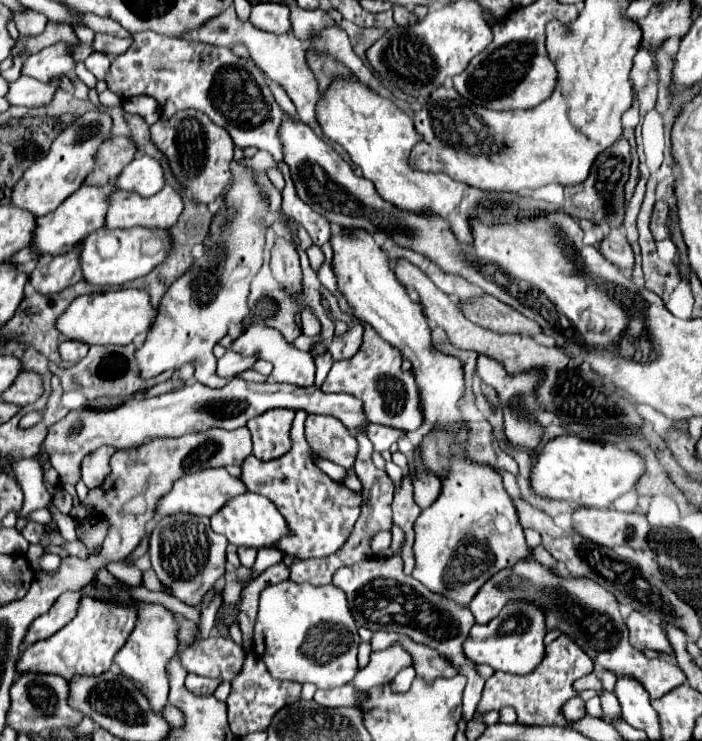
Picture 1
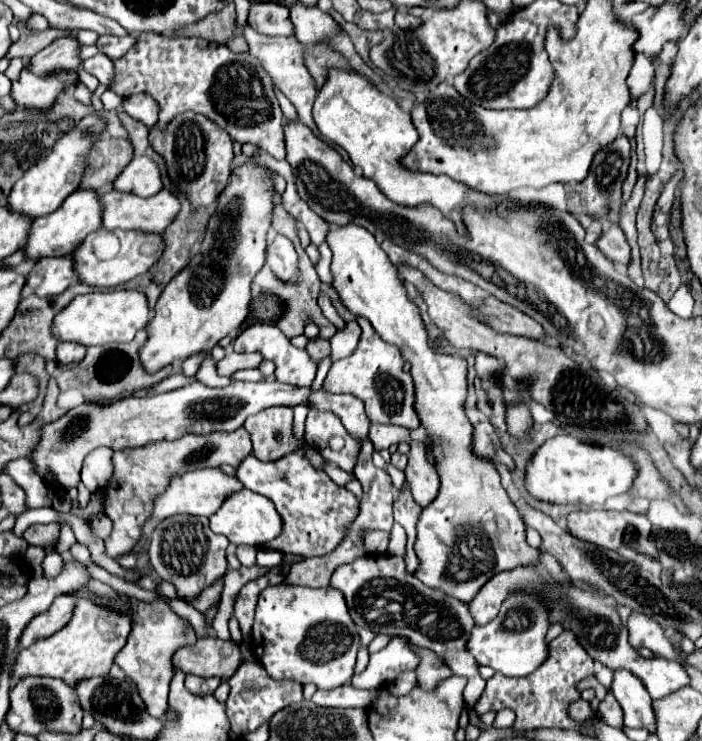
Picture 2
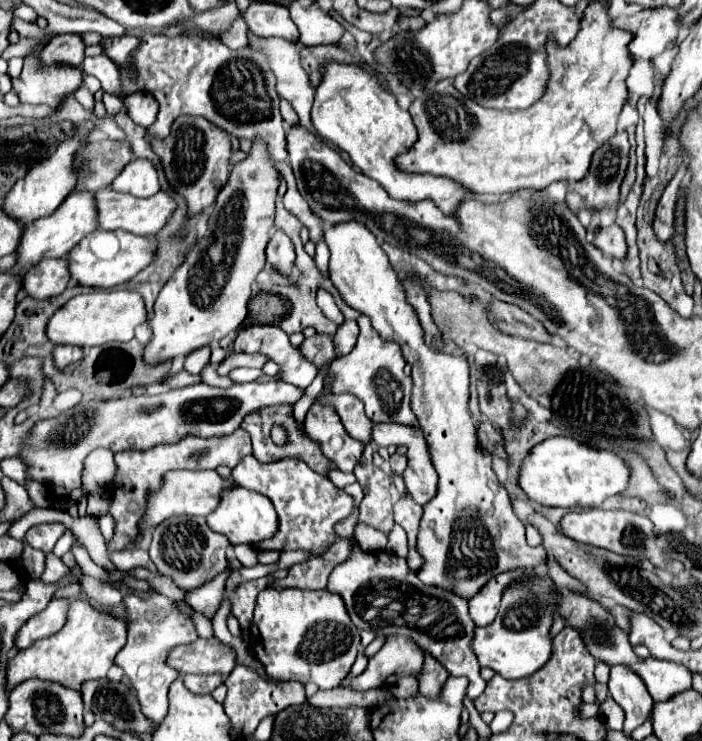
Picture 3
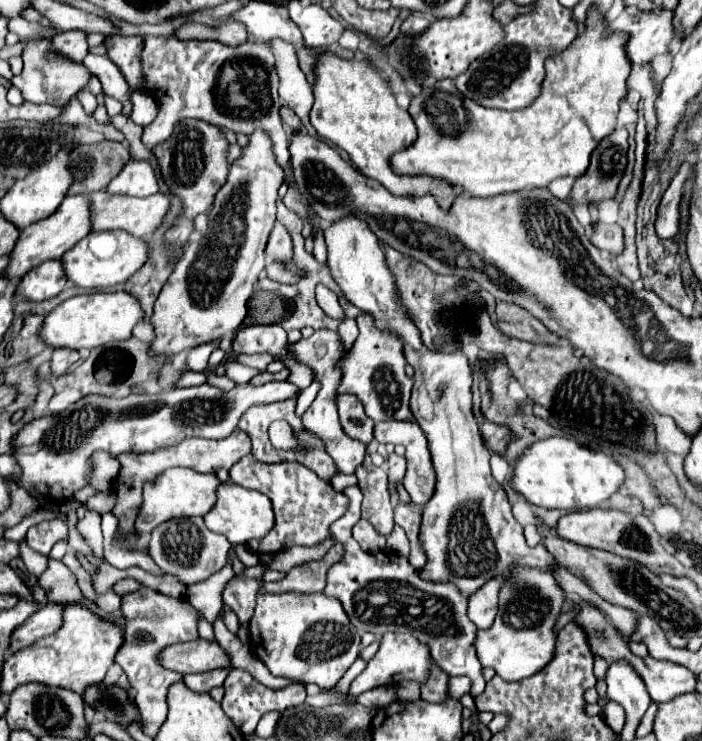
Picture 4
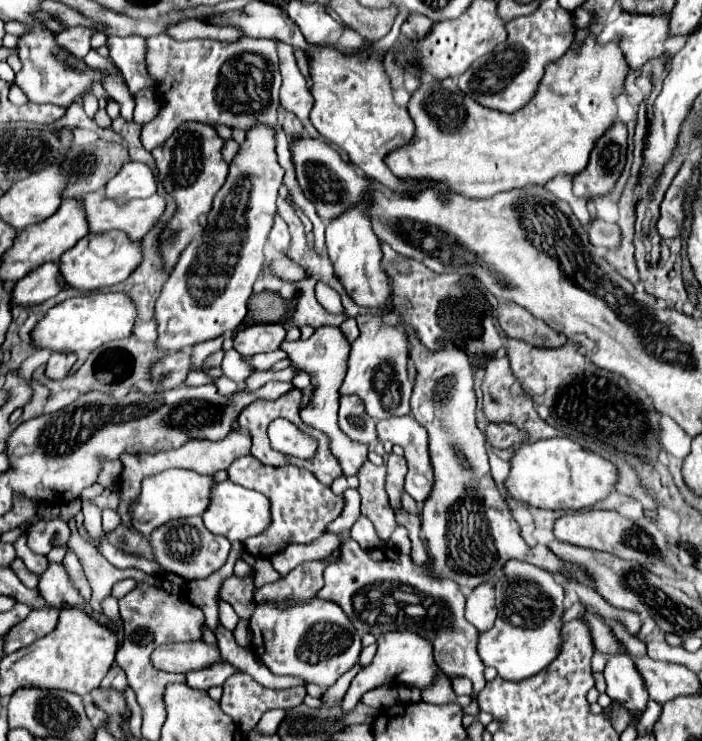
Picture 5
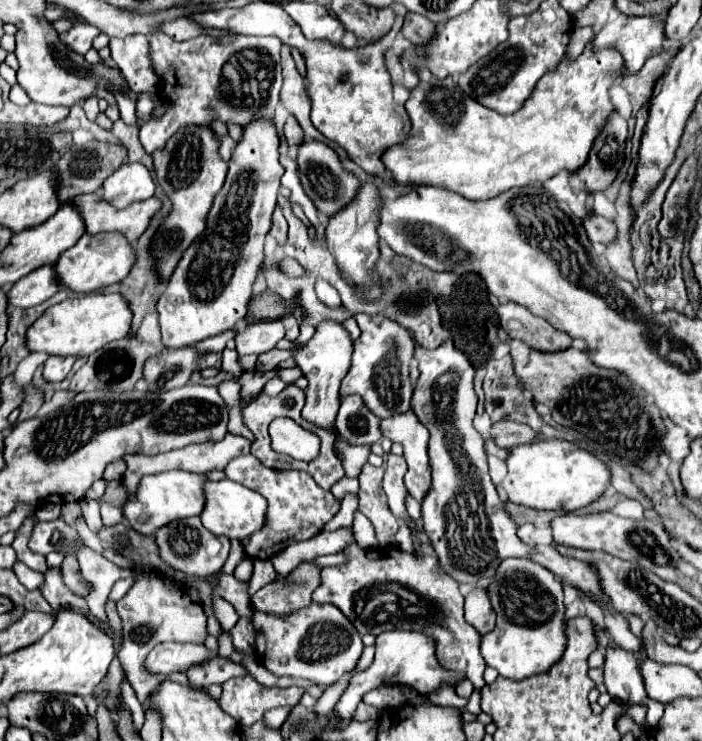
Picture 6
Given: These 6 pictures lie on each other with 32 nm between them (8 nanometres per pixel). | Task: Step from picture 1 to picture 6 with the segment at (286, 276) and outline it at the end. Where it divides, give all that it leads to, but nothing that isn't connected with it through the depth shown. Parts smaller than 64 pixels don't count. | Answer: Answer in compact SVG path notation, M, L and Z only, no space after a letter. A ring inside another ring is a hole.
M276 206L274 216L272 216L272 228L270 228L270 236L274 236L278 244L284 244L284 242L286 242L286 232L288 232L286 218L282 216L282 208L280 208L280 206Z

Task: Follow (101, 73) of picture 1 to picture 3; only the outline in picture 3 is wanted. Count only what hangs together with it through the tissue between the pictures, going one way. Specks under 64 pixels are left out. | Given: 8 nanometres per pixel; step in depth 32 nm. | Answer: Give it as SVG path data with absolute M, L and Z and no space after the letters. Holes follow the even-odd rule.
M106 54L84 58L82 68L84 68L86 74L92 74L92 76L96 76L96 78L100 80L104 92L114 94L114 96L118 96L120 100L126 98L126 96L122 96L122 78L120 78L120 70L118 70L118 66L116 66Z

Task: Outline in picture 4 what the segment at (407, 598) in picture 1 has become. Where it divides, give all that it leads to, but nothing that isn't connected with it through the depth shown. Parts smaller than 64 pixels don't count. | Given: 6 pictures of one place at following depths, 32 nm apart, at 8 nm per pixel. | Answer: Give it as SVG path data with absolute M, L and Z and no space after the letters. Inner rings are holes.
M358 485L349 486L344 494L350 500L347 512L330 527L334 538L344 544L344 558L332 564L326 574L326 588L322 594L342 602L344 612L360 634L372 632L376 638L386 632L408 632L418 636L420 642L430 646L434 662L448 676L468 676L472 680L472 696L484 690L482 664L474 652L476 628L466 616L466 596L454 588L454 584L434 584L420 576L420 570L412 568L406 556L396 554L390 548L378 552L364 552L352 537L352 527L361 517L362 492Z

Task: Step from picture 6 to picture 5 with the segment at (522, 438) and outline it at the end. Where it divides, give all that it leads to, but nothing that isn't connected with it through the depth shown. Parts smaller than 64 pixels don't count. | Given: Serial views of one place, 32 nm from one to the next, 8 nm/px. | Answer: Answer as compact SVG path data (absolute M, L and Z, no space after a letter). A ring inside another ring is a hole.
M500 422L500 424L490 424L486 428L488 442L496 448L510 448L512 444L520 444L528 438L528 432L510 424L510 422Z

